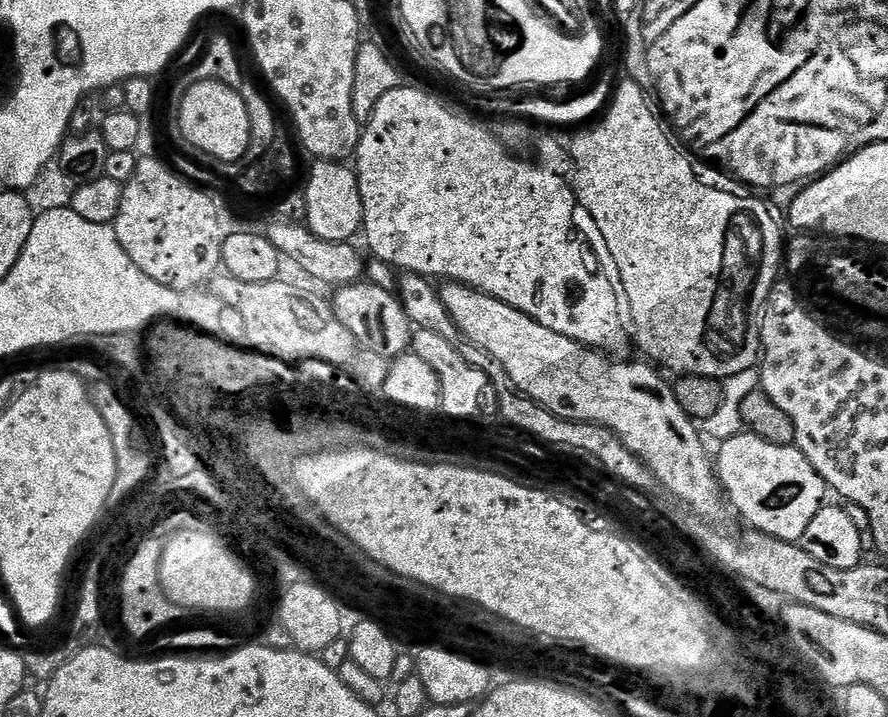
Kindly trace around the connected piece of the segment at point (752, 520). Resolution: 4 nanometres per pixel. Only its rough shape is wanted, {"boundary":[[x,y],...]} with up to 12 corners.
{"boundary":[[723,441],[714,467],[745,525],[803,541],[824,479],[795,446]]}

